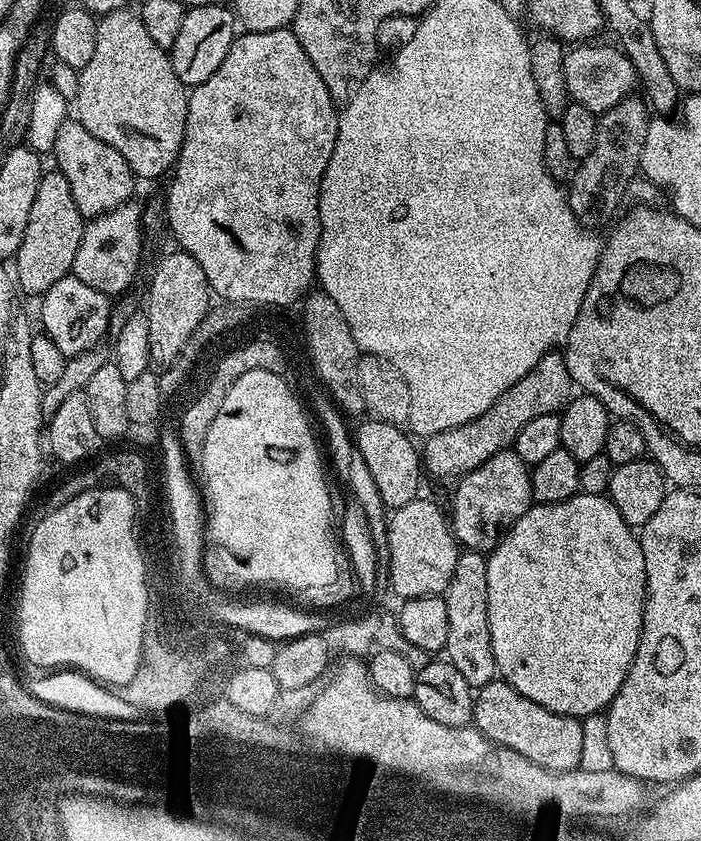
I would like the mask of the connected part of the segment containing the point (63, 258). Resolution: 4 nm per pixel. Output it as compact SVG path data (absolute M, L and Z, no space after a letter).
M58 170L45 171L38 182L38 194L34 194L34 203L30 205L30 219L26 222L26 234L22 234L22 246L18 246L14 257L14 280L24 292L39 297L50 290L54 282L66 278L74 266L74 258L78 258L78 246L82 242L85 216L74 206L74 193L70 190L70 182Z

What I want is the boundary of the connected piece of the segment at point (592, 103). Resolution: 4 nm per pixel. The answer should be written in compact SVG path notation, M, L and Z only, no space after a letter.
M580 42L564 53L562 74L566 74L566 90L569 101L586 106L594 113L609 112L618 102L633 95L638 88L638 79L630 58L619 47L611 48L600 42Z

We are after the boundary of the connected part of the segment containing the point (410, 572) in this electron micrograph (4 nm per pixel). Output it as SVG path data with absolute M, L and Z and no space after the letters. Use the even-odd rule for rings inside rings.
M417 498L406 502L406 506L391 509L387 517L390 568L389 582L391 591L404 600L413 600L419 596L438 596L450 586L450 578L454 578L454 566L458 563L462 548L456 543L449 517L432 500Z

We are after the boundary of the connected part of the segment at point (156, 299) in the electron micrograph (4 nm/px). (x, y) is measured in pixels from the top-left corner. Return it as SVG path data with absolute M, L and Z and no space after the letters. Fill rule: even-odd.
M173 250L168 252L156 264L156 269L152 272L152 281L148 284L148 308L146 307L146 315L150 322L150 358L149 365L153 369L166 369L169 361L176 354L176 349L181 349L187 344L187 340L191 338L199 324L210 309L210 289L206 282L206 274L202 274L202 266L198 266L198 262L194 262L194 258L190 258L190 254Z

